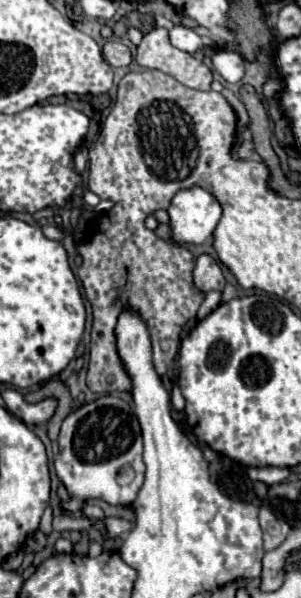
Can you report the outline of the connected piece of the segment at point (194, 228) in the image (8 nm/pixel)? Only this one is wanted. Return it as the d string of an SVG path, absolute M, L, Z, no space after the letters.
M190 187L174 195L168 215L172 235L178 243L200 245L214 235L222 217L222 205L204 187Z

